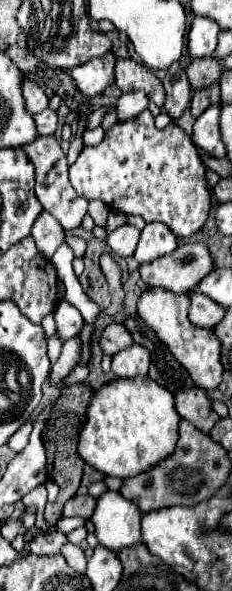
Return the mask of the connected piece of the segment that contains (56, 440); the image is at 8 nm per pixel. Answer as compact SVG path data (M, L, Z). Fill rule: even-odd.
M83 383L69 385L67 389L63 389L63 395L55 403L55 407L53 407L53 411L47 419L47 425L45 425L45 431L43 431L43 445L45 445L45 451L47 451L47 469L49 469L51 481L55 481L59 485L57 499L53 503L45 505L47 521L57 521L61 517L61 507L65 505L67 499L71 499L77 493L77 487L81 483L85 461L77 453L77 441L79 441L79 433L83 429L85 411L87 411L91 395L93 395L93 391Z

